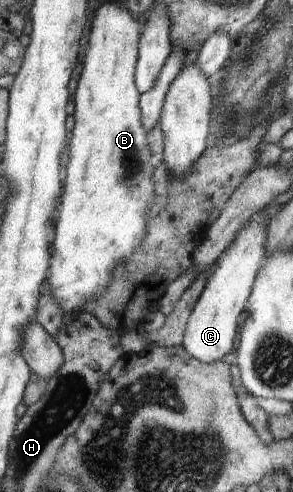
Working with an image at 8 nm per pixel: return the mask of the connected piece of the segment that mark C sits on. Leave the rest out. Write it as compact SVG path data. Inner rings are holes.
M268 206L255 213L249 221L245 221L231 245L223 251L216 262L215 269L207 279L187 320L182 344L191 357L202 362L219 361L235 349L239 331L237 319L246 309L255 278L267 255L265 243L272 214Z

